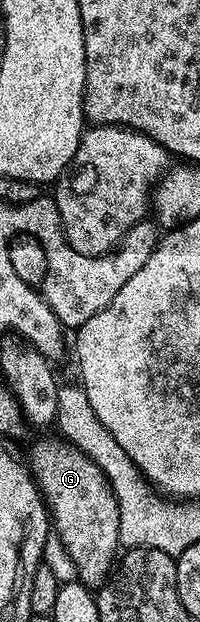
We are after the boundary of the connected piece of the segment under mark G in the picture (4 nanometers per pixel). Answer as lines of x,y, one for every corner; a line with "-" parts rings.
55,437
37,441
29,452
29,468
41,495
44,497
46,507
50,511
50,519
64,548
70,554
74,564
74,571
78,583
90,591
97,591
108,579
109,573
115,564
115,559
120,547
119,540
119,508
114,492
109,489
105,475
89,458
78,451
73,445

